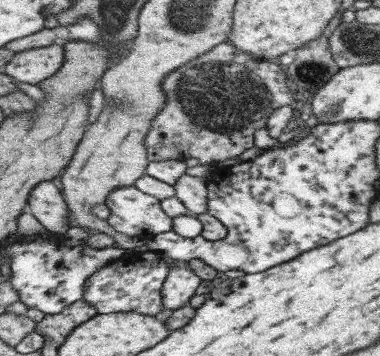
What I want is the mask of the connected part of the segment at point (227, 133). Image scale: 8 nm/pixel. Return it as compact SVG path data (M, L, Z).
M229 42L220 44L206 54L191 60L187 64L183 64L183 66L179 67L178 70L171 72L171 74L167 76L167 79L163 80L163 91L165 91L165 95L167 95L167 106L161 109L161 113L153 118L153 122L151 122L151 130L149 130L149 134L147 134L147 149L150 161L185 161L186 159L189 159L189 157L194 157L200 161L200 165L209 165L209 167L211 167L211 165L218 165L220 167L222 161L227 161L227 159L231 159L231 157L239 157L239 155L243 155L247 149L253 149L253 147L255 147L255 131L261 129L261 127L266 127L267 121L269 121L269 115L271 115L275 109L293 103L291 87L289 87L290 83L287 84L287 76L286 70L283 70L281 64L277 65L263 58L251 56L251 52L242 51L233 43Z

